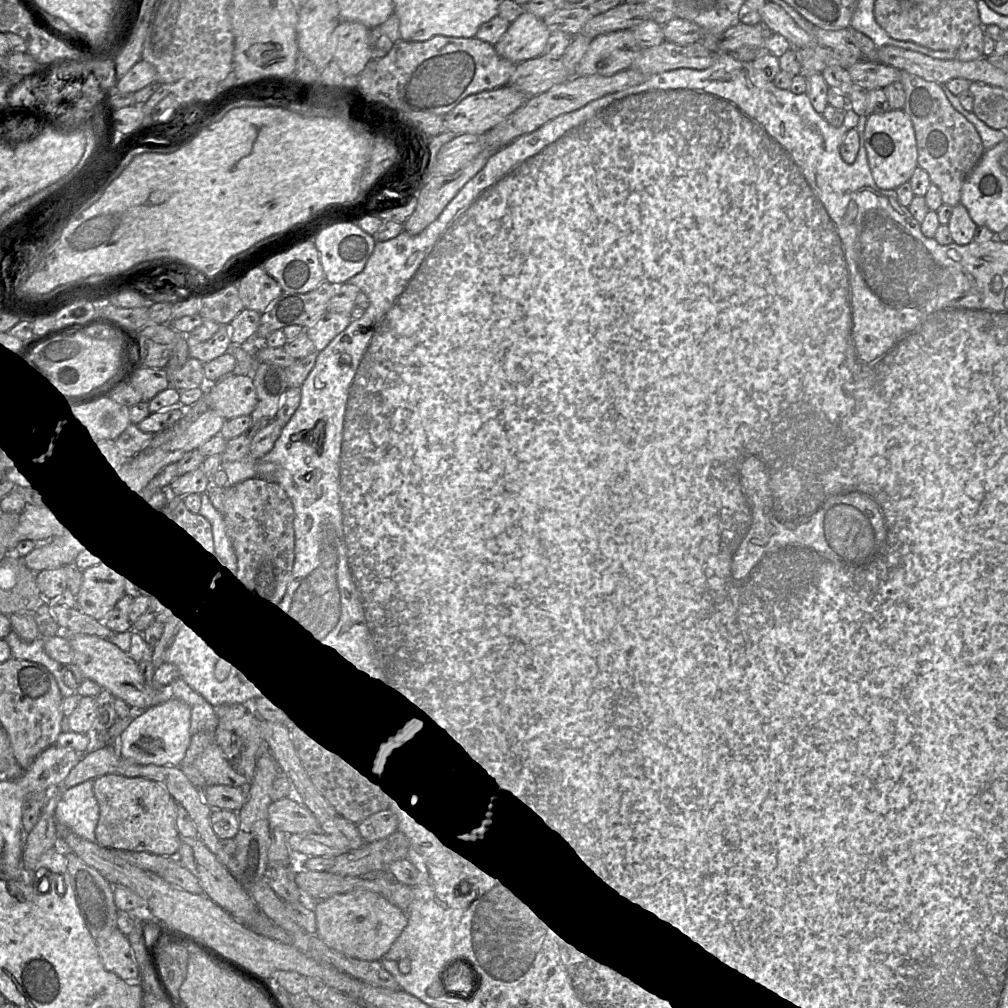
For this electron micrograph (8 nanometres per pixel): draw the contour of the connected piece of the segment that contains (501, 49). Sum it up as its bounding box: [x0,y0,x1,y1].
[494,11,551,64]

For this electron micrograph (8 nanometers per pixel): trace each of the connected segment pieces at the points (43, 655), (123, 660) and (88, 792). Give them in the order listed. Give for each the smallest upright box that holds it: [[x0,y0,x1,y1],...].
[[5,629,77,698],[71,634,173,710],[55,780,100,841]]

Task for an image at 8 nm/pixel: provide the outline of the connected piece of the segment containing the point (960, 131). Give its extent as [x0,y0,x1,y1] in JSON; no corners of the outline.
[901,70,985,207]

